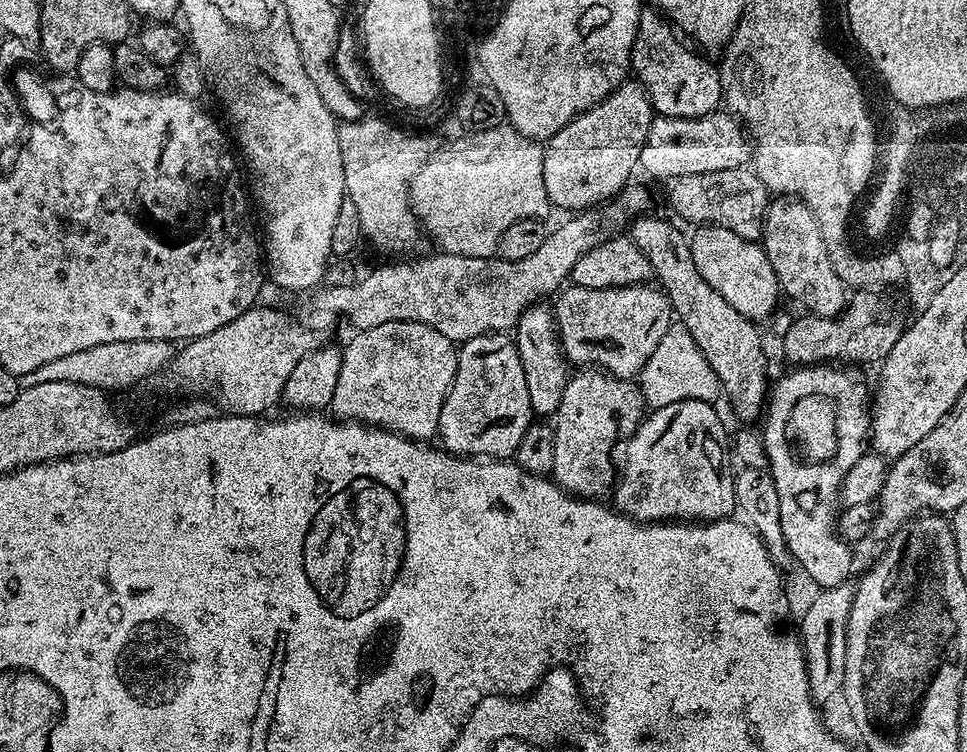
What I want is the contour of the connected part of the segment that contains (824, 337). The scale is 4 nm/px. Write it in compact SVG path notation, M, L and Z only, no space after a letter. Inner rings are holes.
M860 290L855 293L856 296L847 301L846 307L839 316L813 316L811 314L801 315L801 320L791 325L788 331L783 333L784 356L789 360L792 366L807 366L810 364L826 364L829 362L847 362L849 365L859 365L859 360L864 364L875 365L882 362L894 350L894 342L904 332L906 319L904 312L895 304L894 301L880 290Z

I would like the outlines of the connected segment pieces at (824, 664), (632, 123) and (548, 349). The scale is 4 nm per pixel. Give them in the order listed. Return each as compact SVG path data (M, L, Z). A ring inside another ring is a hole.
M851 583L825 588L810 605L810 610L799 617L798 635L804 647L806 670L812 698L817 705L824 706L827 700L841 695L846 674L846 638L848 637L848 619L850 606L854 602L855 591Z
M629 78L625 84L617 83L605 100L562 126L543 145L542 176L546 178L546 194L553 209L565 208L568 214L583 212L607 204L628 187L653 119L648 91Z
M541 302L532 305L520 316L514 329L516 349L522 358L522 370L526 374L526 390L530 390L530 406L540 418L555 417L562 402L562 390L566 390L570 365L560 348L560 335L556 332L556 318L551 307Z

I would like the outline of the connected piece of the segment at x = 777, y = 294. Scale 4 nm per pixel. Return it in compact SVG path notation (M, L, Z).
M713 224L697 227L693 232L696 233L691 233L690 243L698 274L702 274L702 278L706 278L706 282L710 282L710 286L714 286L714 290L718 290L718 294L722 294L722 298L726 298L726 302L730 302L730 306L734 306L734 310L747 320L761 322L768 315L771 317L777 311L776 303L782 300L782 293L763 243L738 238L734 230Z

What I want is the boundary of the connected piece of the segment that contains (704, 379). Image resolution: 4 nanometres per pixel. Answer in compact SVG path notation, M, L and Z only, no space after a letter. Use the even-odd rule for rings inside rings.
M673 326L658 342L654 354L646 362L646 366L638 377L638 387L644 396L645 405L649 409L670 406L670 402L686 402L687 400L707 400L716 402L721 399L720 379L710 366L710 362L702 354L702 350L694 342L694 338L683 326Z

